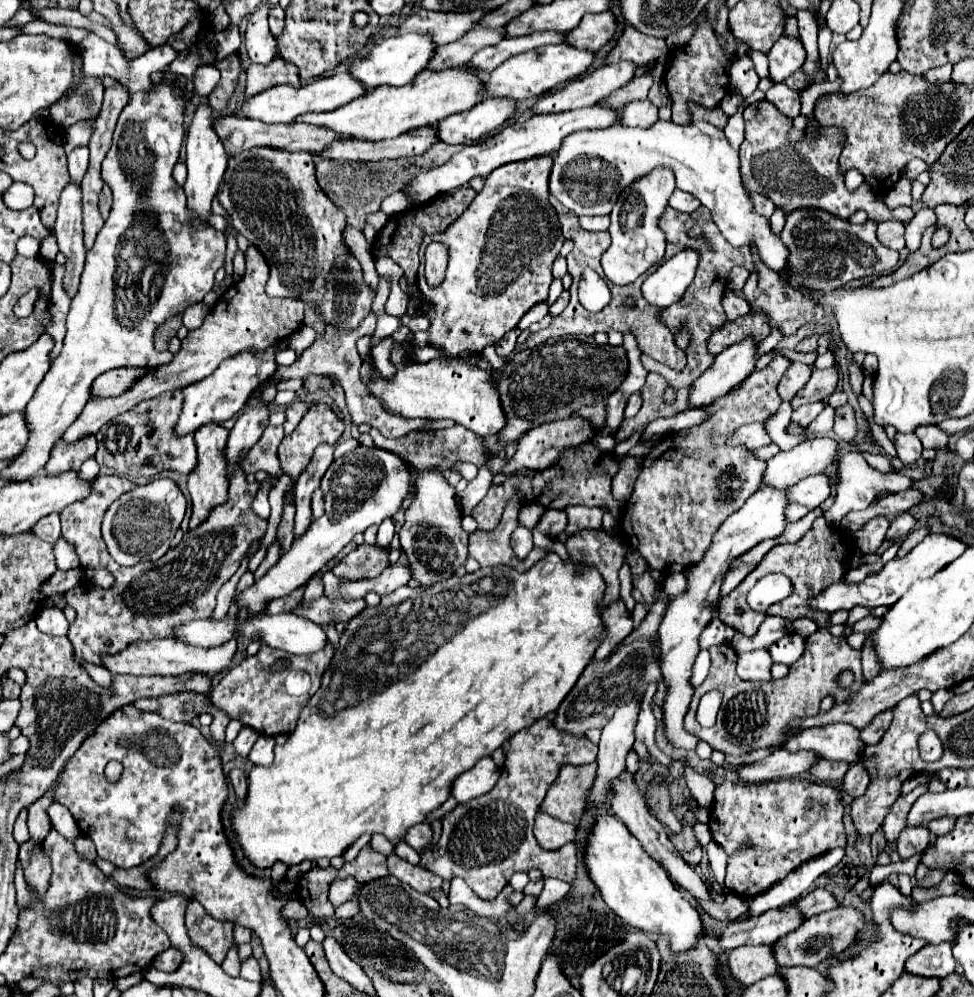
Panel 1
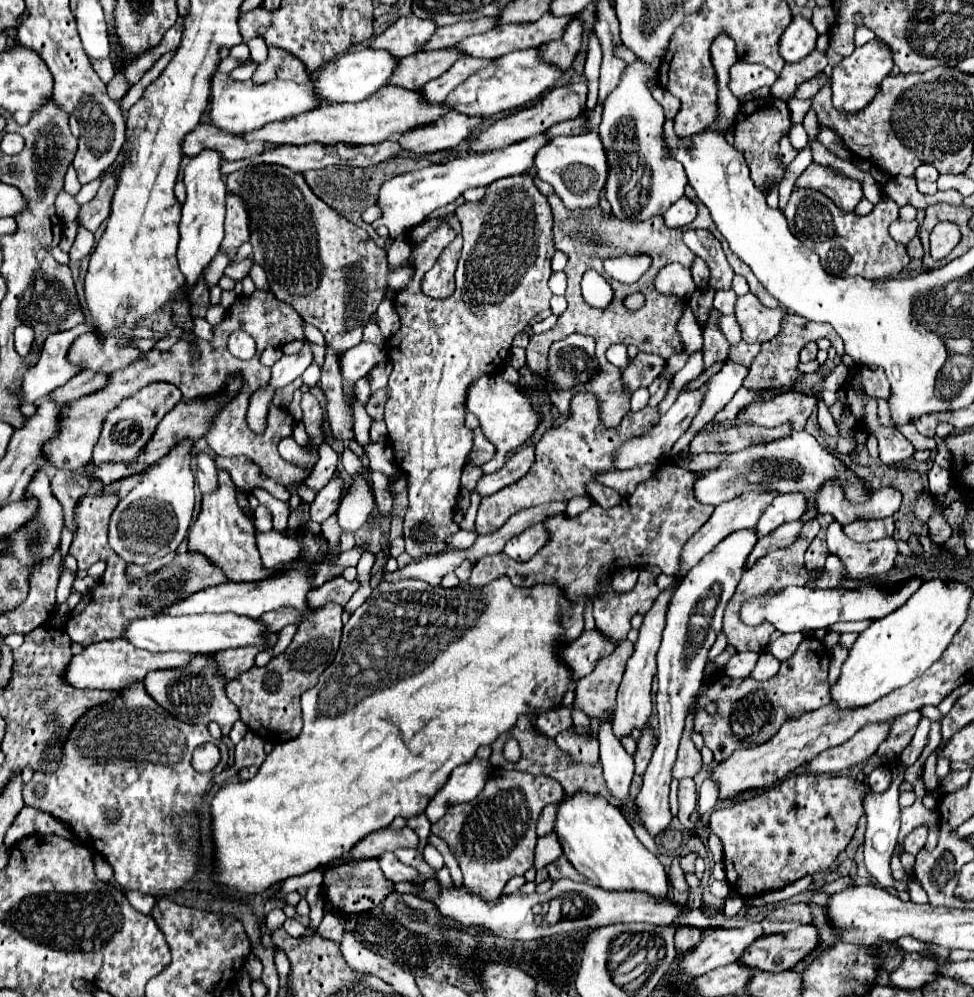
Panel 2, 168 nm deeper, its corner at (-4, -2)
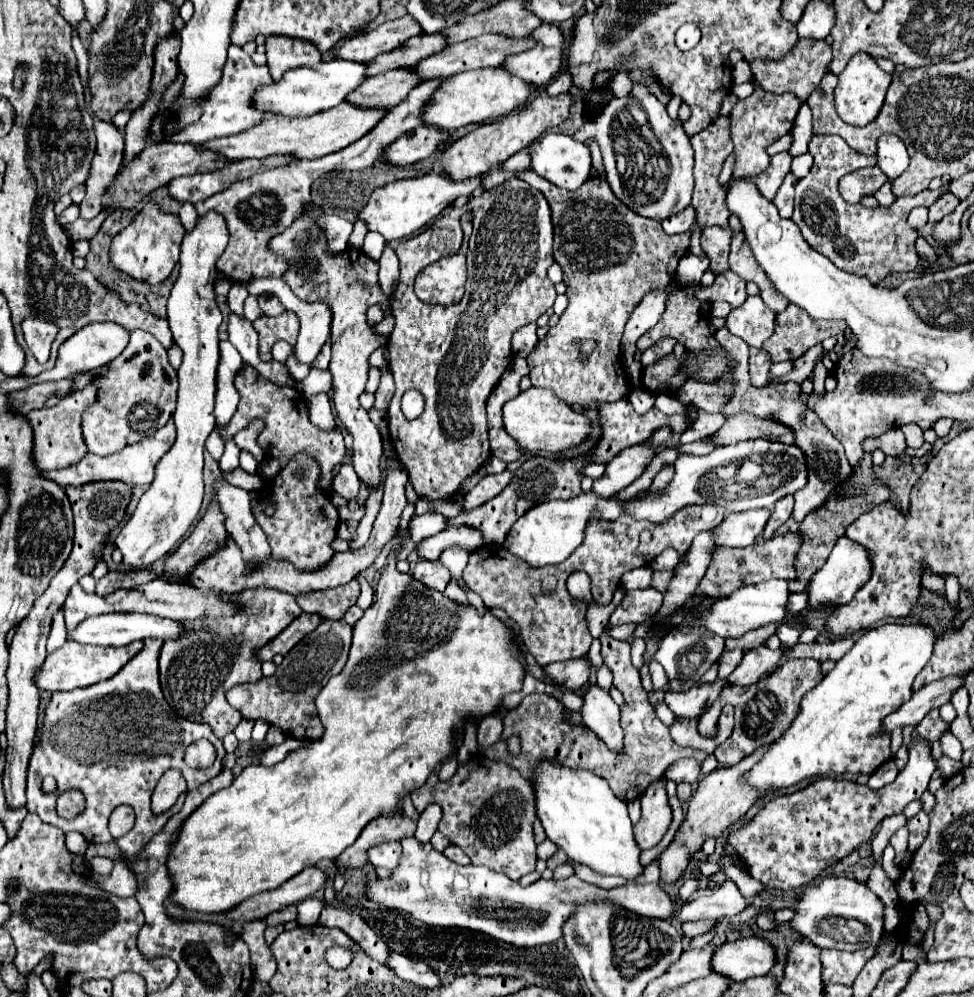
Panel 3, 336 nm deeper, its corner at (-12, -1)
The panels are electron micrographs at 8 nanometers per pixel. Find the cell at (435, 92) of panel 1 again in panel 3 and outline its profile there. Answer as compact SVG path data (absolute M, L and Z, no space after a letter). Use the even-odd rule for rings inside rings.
M350 103L338 105L336 109L326 109L324 113L314 113L310 117L264 117L254 129L246 129L242 133L212 139L200 149L216 151L218 155L226 157L228 161L242 161L242 159L266 159L272 155L290 155L294 159L318 159L328 153L340 151L350 143L364 137L382 117L384 109L360 109Z

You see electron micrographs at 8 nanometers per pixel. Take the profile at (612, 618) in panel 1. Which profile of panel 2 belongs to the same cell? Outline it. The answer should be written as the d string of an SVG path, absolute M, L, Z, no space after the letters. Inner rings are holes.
M598 628L594 630L584 630L584 634L580 634L580 638L576 638L576 642L570 642L568 648L562 650L562 660L568 662L574 680L584 678L588 672L594 670L596 662L600 662L600 658L612 654L612 650L616 648L616 644L608 638L604 638L604 634L600 634Z

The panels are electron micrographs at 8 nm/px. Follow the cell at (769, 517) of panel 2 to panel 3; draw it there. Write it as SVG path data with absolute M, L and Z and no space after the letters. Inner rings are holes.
M754 509L742 513L728 513L726 519L712 531L712 539L722 547L748 547L764 531L772 511Z

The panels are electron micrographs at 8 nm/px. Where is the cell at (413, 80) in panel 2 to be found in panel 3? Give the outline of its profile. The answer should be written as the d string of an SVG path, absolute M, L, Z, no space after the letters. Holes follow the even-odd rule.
M394 69L370 77L348 95L350 105L374 107L374 109L390 109L406 99L406 95L420 83L412 69Z

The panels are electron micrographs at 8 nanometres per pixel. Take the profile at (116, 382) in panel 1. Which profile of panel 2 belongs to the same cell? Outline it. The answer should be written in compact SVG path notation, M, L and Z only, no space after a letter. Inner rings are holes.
M82 370L80 374L70 378L70 382L56 388L50 394L50 398L56 402L72 402L76 398L82 398L84 394L94 394L96 390L102 390L104 386L108 386L108 382L110 382L108 374L96 374L92 370Z

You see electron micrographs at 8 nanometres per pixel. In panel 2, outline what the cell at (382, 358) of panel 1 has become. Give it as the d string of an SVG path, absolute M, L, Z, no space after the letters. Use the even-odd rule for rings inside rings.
M382 360L378 366L374 366L370 370L370 388L372 388L372 392L376 392L376 390L380 390L388 384L390 372L392 372L392 362L388 362L388 360Z

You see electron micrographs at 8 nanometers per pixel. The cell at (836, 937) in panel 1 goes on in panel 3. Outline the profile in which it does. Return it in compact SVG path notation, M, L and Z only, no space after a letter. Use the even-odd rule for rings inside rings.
M742 937L726 941L714 951L712 971L732 981L766 975L774 965L774 949L762 937Z

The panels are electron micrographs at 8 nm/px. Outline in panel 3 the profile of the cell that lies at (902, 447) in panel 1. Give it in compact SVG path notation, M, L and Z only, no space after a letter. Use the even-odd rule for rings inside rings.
M892 429L884 435L876 435L876 437L868 437L864 439L864 453L872 453L872 451L884 451L884 455L900 455L906 449L906 441L904 441L904 433L900 429Z

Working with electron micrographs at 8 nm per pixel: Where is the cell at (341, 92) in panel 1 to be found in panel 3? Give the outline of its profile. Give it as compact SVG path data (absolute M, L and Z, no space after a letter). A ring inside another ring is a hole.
M230 45L228 47L228 61L224 65L224 75L222 75L220 83L208 93L206 101L202 103L202 115L200 115L200 119L194 121L192 125L186 125L182 129L176 129L172 133L166 133L166 125L174 119L174 113L178 111L178 107L176 105L160 105L156 117L152 119L152 125L148 129L150 141L152 143L172 141L172 143L194 143L194 145L202 145L202 143L206 143L210 139L228 137L228 135L236 135L236 133L240 133L244 129L250 129L252 125L260 123L262 117L266 117L264 113L258 113L252 107L252 93L262 83L272 83L272 79L268 75L268 67L266 65L254 65L254 61L252 61L250 55L246 55L236 45Z

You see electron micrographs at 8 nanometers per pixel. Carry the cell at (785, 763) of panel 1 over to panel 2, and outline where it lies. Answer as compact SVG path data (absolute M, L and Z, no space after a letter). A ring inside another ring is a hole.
M888 720L884 724L862 726L860 732L856 732L848 742L834 746L832 750L820 752L812 762L808 762L806 770L814 772L814 774L818 774L818 772L830 774L830 772L850 770L854 764L866 762L870 756L876 754L880 742L888 736L890 722L892 720Z

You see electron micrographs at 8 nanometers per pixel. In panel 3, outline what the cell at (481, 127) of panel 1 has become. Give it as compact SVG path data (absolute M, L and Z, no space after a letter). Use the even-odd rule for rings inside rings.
M420 125L408 131L406 135L402 135L400 139L396 139L388 149L384 149L382 159L390 165L406 167L416 161L428 159L442 143L442 139L444 139L444 133L440 129Z

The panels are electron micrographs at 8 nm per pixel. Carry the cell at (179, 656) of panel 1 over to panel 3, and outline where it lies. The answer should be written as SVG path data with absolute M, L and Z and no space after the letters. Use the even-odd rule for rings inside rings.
M68 641L44 659L44 665L40 665L38 673L34 675L34 681L40 691L72 691L78 687L88 687L116 675L140 649L142 641L136 641L126 647L96 647Z

